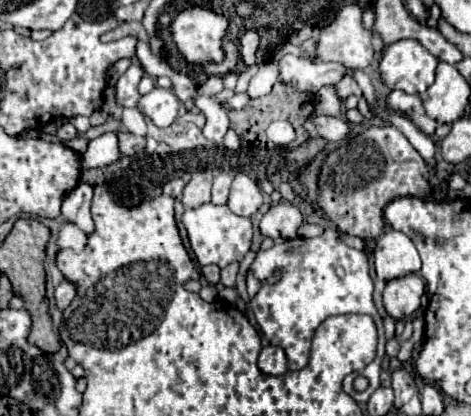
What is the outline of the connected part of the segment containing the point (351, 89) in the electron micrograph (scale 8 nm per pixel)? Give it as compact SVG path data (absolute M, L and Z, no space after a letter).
M350 75L342 77L342 81L338 81L338 83L334 85L334 91L336 91L336 95L338 95L340 99L346 99L346 97L350 97L350 95L356 95L356 97L362 95L358 83L356 83L354 77L350 77Z

